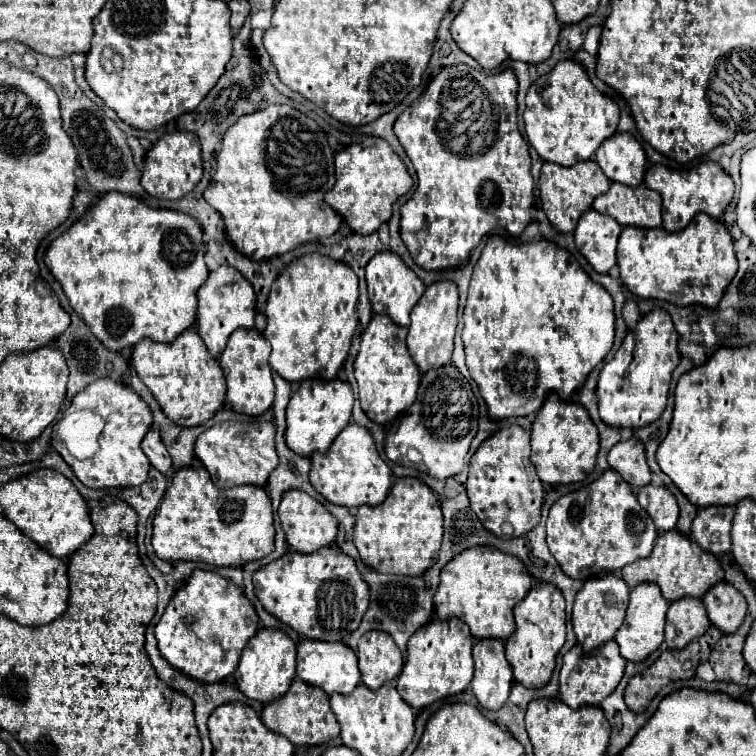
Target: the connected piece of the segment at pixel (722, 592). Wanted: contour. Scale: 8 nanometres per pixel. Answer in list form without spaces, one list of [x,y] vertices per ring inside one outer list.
[[[717,582],[701,600],[707,608],[711,624],[715,624],[721,632],[731,634],[741,626],[747,612],[747,602],[729,582]]]

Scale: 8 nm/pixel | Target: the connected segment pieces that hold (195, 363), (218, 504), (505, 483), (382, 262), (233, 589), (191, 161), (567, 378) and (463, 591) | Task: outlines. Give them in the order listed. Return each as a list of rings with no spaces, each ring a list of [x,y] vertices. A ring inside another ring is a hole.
[[[187,328],[169,344],[153,342],[149,338],[133,346],[131,364],[139,378],[151,390],[161,410],[179,426],[197,426],[209,420],[225,402],[225,378],[219,360],[209,354],[201,336]]]
[[[181,468],[173,474],[163,502],[153,518],[153,548],[161,560],[167,562],[207,562],[213,566],[241,566],[251,560],[265,558],[273,552],[273,510],[267,492],[259,486],[247,486],[247,496],[225,498],[221,490],[211,482],[205,468]]]
[[[511,424],[489,436],[471,458],[469,480],[465,484],[467,496],[477,518],[495,536],[523,536],[539,522],[543,484],[529,460],[529,452],[529,432],[519,424]],[[505,524],[511,526],[511,534],[505,534]]]
[[[385,250],[373,256],[365,272],[367,272],[367,288],[369,288],[369,300],[373,304],[373,312],[387,314],[393,318],[393,322],[401,326],[409,326],[409,312],[425,292],[425,284],[419,280],[419,276],[403,262],[399,254],[391,250]]]
[[[193,570],[155,626],[161,656],[173,668],[201,682],[219,682],[233,674],[245,644],[255,634],[257,614],[243,590],[207,570]]]
[[[171,132],[155,142],[155,146],[145,154],[141,186],[155,198],[163,200],[179,200],[187,192],[195,188],[201,180],[203,164],[201,164],[201,144],[193,132]]]
[[[491,236],[473,268],[463,320],[467,368],[493,420],[511,416],[533,418],[549,392],[567,400],[573,392],[581,390],[587,374],[607,356],[615,336],[611,294],[593,282],[565,248],[545,238],[511,244],[501,236]]]
[[[493,546],[469,548],[453,556],[453,560],[443,566],[439,576],[441,582],[435,592],[437,618],[447,620],[451,616],[459,616],[475,638],[509,638],[515,630],[513,608],[533,586],[533,578],[525,564]]]

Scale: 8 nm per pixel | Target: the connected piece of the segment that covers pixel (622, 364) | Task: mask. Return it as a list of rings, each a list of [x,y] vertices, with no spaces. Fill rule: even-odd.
[[[663,308],[647,312],[637,326],[627,332],[621,348],[613,360],[603,366],[597,382],[599,416],[605,424],[615,428],[643,428],[661,416],[669,396],[671,374],[681,360],[677,342],[679,334],[669,312]]]

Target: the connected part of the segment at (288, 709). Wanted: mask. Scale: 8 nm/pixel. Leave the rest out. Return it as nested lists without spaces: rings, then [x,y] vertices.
[[[301,678],[293,680],[293,684],[285,696],[265,704],[261,720],[269,730],[283,734],[287,740],[291,740],[291,744],[317,746],[317,744],[337,742],[337,738],[339,738],[339,724],[329,706],[329,696],[317,686],[303,684]]]

